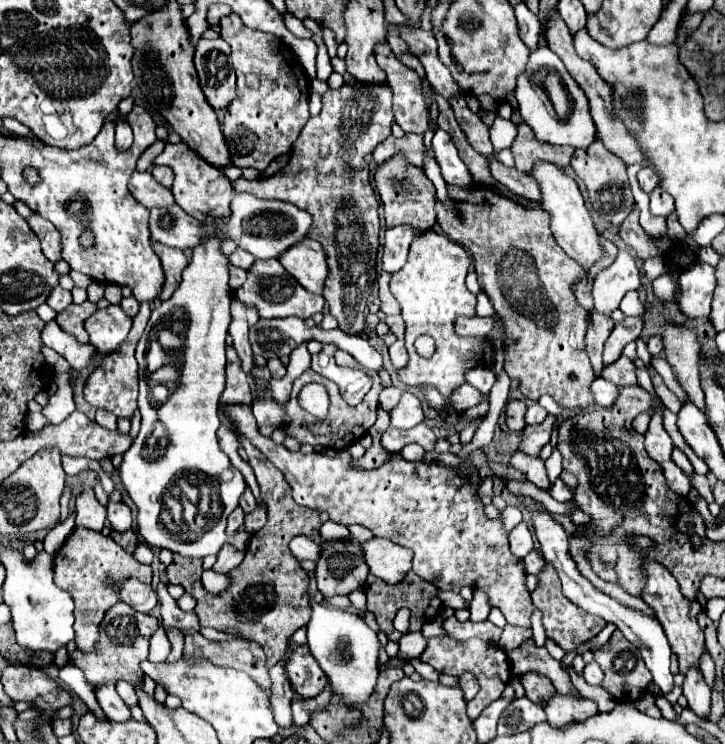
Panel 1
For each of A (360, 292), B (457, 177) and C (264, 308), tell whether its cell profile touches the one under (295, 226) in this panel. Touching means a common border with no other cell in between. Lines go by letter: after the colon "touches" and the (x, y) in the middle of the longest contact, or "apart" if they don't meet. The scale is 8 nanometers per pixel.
A: touches (282, 200)
B: apart
C: touches (266, 259)

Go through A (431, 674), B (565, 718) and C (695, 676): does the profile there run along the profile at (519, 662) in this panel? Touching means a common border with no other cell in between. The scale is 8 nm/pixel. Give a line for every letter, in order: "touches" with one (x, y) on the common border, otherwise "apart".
A: apart
B: touches (567, 695)
C: apart

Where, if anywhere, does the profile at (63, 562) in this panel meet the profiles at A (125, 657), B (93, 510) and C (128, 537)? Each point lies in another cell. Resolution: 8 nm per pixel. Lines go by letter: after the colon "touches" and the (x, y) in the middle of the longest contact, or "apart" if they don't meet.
A: touches (98, 631)
B: touches (88, 528)
C: touches (119, 544)

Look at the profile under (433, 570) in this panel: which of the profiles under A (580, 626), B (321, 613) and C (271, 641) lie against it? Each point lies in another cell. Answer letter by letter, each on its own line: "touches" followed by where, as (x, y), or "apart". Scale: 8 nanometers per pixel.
A: touches (531, 600)
B: apart
C: touches (272, 464)

